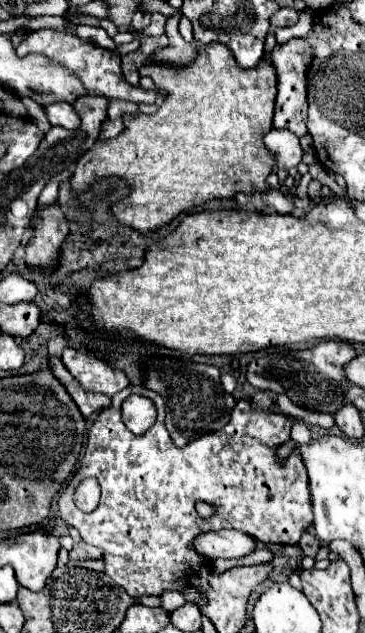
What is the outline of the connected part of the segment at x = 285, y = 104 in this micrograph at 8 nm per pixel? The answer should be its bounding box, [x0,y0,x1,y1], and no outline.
[271,38,313,136]

